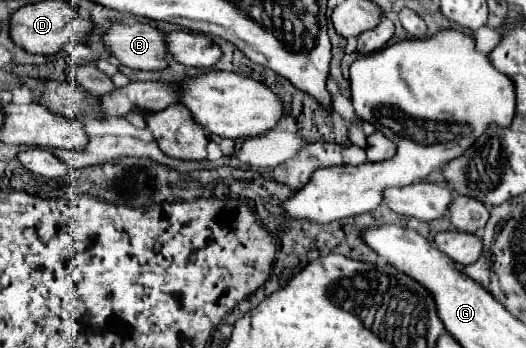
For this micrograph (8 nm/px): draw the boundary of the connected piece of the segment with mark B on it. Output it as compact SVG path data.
M115 23L105 35L105 45L119 63L131 69L163 71L171 63L165 33L147 23Z

